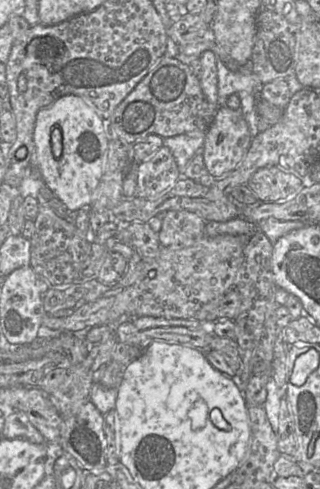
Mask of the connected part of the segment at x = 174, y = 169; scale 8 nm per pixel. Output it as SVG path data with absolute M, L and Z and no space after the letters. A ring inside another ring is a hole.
M166 146L137 164L136 197L156 199L175 185L182 176L176 160Z

